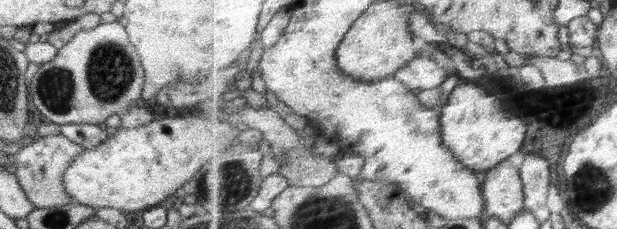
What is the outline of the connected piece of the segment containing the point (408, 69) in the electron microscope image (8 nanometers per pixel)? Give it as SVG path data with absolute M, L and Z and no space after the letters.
M420 56L394 74L394 77L408 84L416 92L439 88L448 79L447 72L439 66L437 60Z

